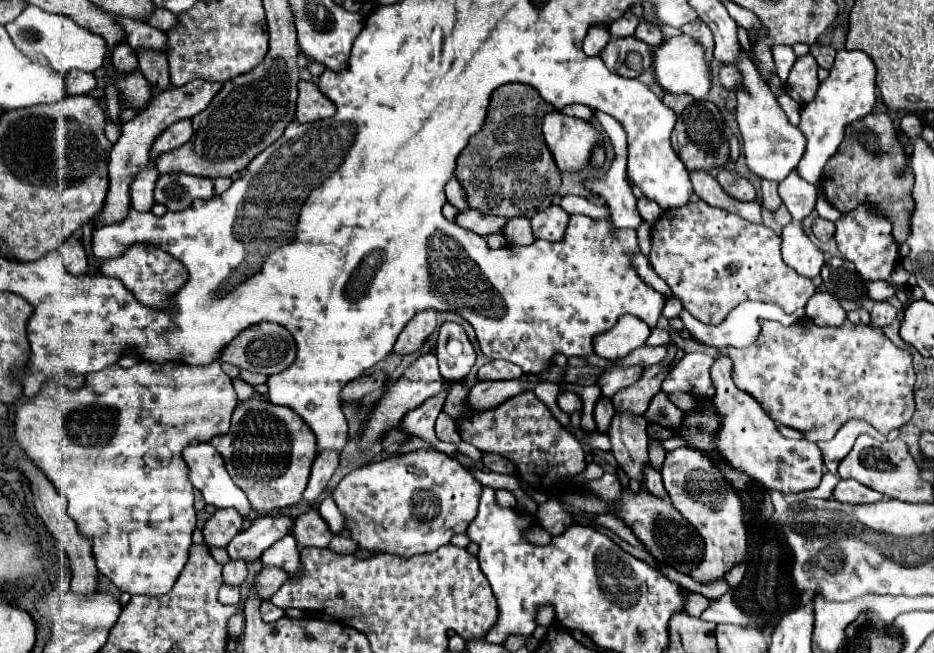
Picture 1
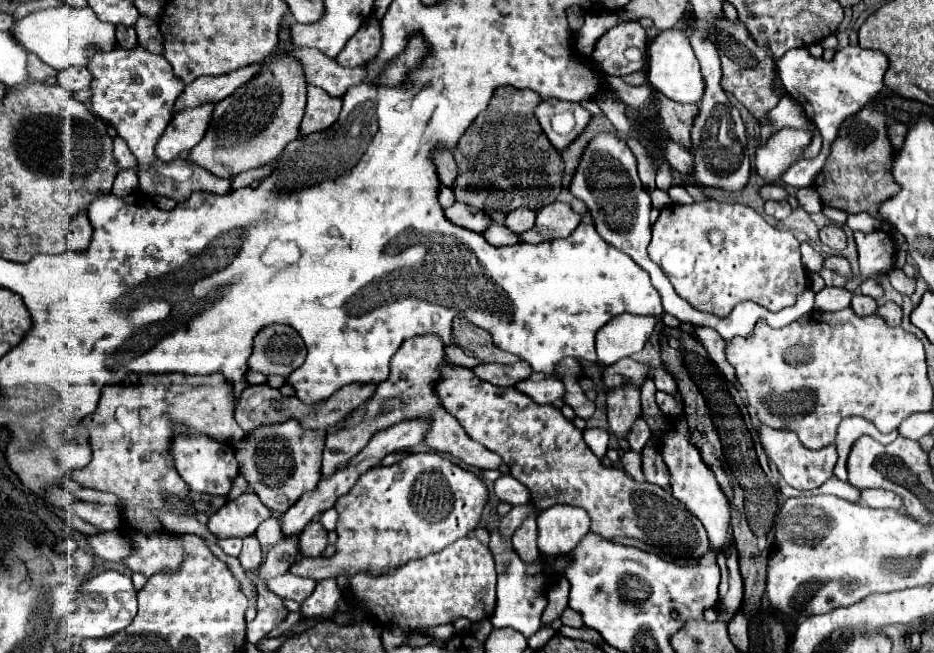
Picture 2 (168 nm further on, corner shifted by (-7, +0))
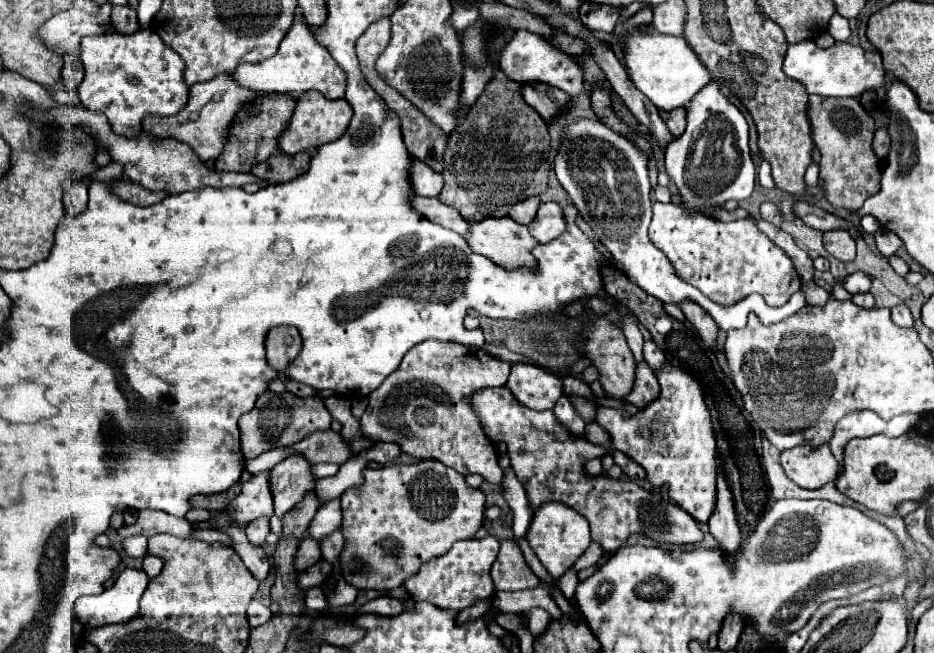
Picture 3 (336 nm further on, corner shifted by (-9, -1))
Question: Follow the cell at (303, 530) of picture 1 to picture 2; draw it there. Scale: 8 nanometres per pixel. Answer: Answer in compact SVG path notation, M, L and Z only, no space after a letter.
M309 522L299 536L299 554L305 558L321 556L327 546L327 530L319 522Z

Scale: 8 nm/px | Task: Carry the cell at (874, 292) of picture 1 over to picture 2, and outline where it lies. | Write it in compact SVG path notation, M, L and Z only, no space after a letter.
M869 278L869 280L863 280L863 282L861 282L861 294L871 296L871 298L877 300L877 298L883 294L883 288L877 284L875 278Z

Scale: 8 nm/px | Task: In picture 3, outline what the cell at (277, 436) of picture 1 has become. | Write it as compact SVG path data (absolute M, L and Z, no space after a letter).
M291 453L289 457L283 459L283 463L277 463L271 469L269 487L271 487L271 493L273 493L273 501L275 501L275 515L283 517L283 513L293 509L305 497L305 493L309 493L315 487L315 477L311 473L311 463L307 463L307 459L303 455Z

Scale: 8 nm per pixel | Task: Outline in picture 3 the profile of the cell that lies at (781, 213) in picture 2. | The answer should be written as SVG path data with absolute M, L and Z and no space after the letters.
M767 201L767 203L761 205L761 217L763 217L765 221L771 221L771 223L777 225L777 227L781 227L781 223L783 223L783 215L781 215L779 207L777 207L775 203L771 203L771 201Z

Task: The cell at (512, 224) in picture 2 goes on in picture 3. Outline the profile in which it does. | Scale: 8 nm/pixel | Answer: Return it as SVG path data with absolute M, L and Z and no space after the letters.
M531 197L531 201L521 201L519 205L513 205L511 207L511 213L509 217L513 221L517 221L519 225L531 225L531 221L535 219L537 215L537 209L539 209L539 197Z

